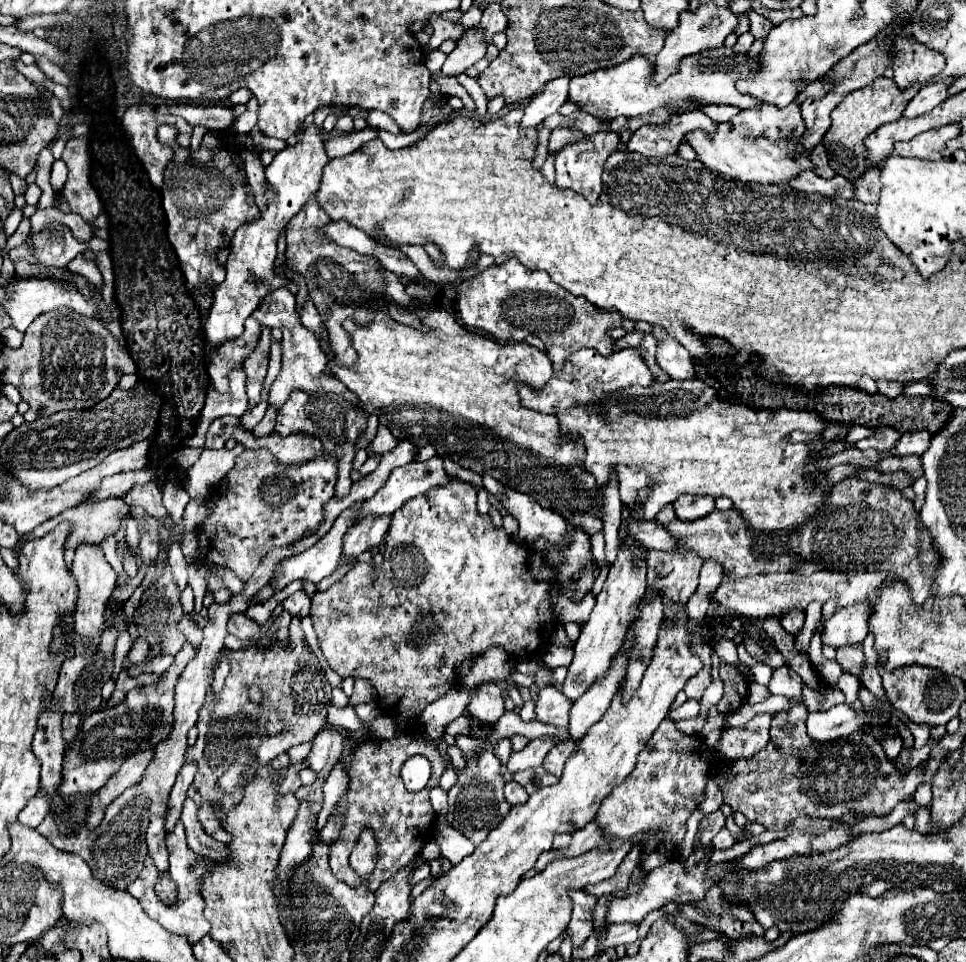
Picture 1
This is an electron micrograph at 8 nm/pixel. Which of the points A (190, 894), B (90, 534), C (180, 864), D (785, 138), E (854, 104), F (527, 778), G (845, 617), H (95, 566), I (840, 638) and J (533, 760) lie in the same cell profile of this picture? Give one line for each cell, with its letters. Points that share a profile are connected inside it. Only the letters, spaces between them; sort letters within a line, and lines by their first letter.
A C
B
D
E
F
G I
H
J

